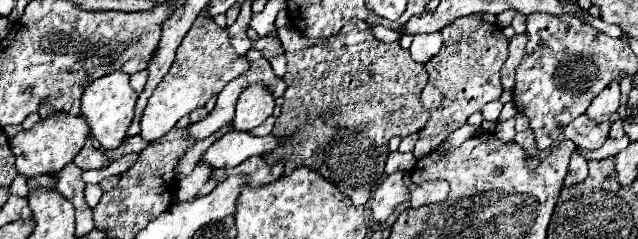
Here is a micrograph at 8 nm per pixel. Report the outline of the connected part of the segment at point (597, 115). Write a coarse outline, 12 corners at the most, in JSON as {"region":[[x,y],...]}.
{"region":[[612,82],[592,100],[586,116],[592,122],[610,120],[620,106],[620,86]]}

